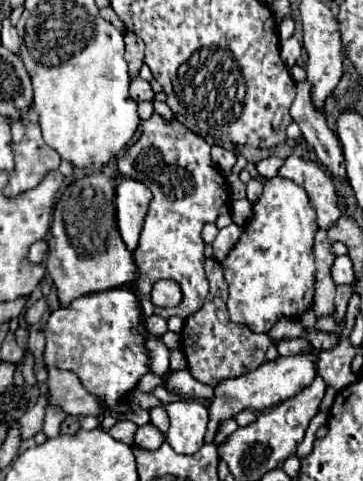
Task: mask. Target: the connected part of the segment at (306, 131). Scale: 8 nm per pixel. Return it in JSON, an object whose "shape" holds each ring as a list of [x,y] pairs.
{"shape":[[[307,79],[297,83],[297,97],[291,105],[291,117],[301,127],[303,137],[315,149],[325,169],[333,177],[345,177],[345,161],[341,145],[337,137],[329,131],[323,111],[315,107],[311,99],[311,83]]]}

